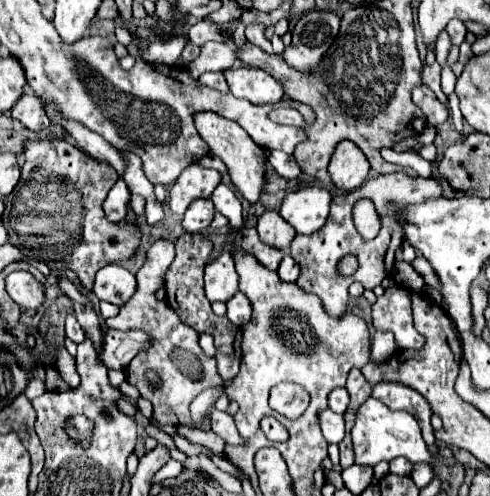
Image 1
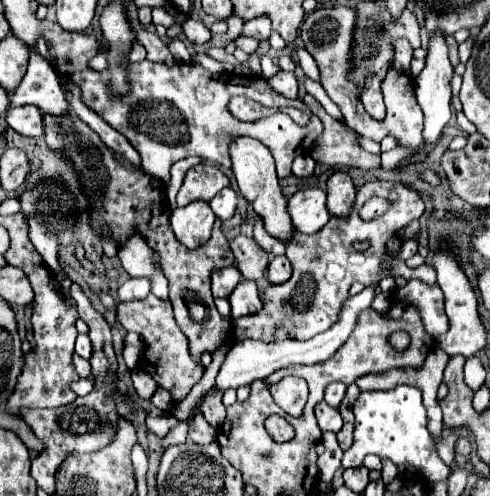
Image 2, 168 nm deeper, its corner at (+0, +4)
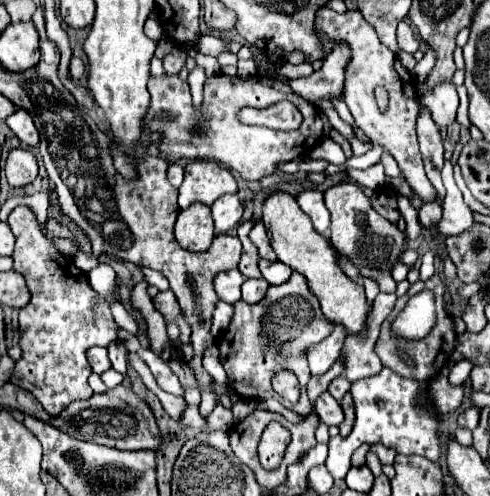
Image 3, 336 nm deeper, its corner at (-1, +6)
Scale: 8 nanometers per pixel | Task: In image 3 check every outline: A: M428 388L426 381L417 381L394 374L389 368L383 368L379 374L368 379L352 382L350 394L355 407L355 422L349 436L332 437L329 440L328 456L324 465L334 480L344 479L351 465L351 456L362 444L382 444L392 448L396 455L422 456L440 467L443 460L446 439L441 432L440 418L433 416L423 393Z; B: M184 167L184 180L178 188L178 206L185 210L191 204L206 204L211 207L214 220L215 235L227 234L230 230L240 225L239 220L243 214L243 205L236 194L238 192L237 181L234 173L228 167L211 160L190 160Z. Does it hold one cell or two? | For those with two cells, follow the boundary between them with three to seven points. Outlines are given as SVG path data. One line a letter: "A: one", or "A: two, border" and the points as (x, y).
A: one
B: two, border (235, 193), (225, 193), (209, 206)

